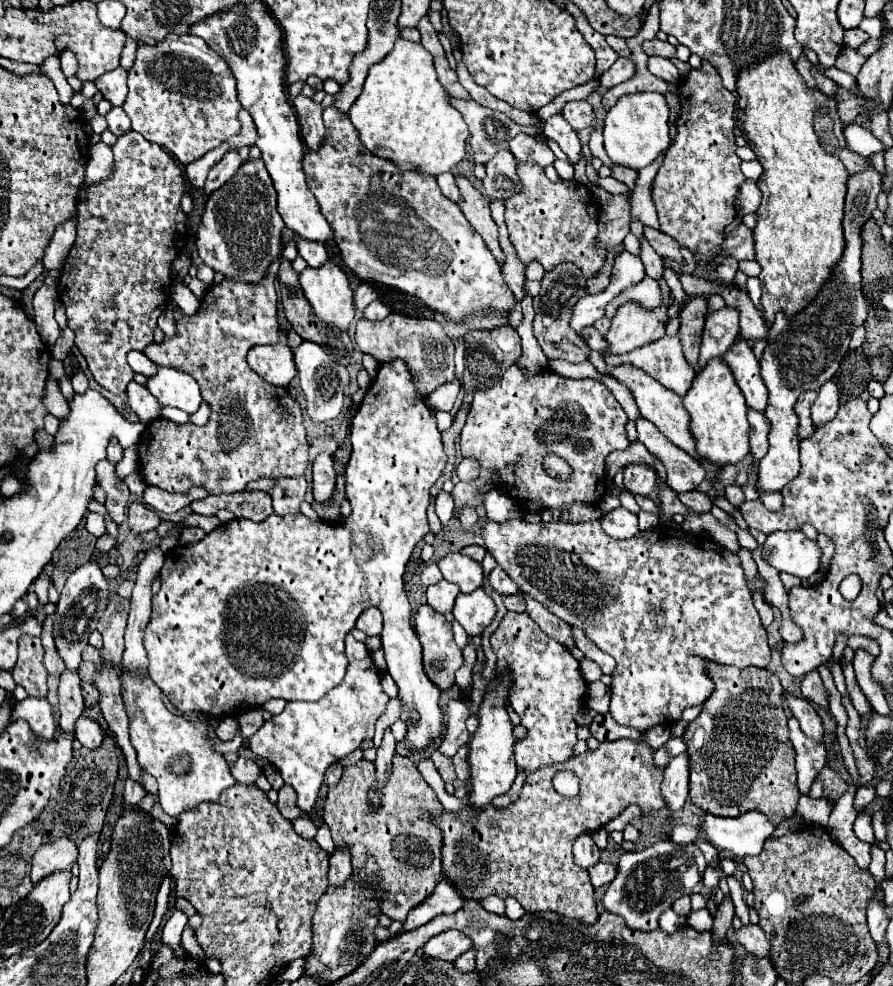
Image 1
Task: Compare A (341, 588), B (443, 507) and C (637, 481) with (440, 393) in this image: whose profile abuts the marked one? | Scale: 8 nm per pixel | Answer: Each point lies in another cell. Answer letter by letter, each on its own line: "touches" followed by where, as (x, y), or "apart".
A: touches (430, 405)
B: apart
C: apart

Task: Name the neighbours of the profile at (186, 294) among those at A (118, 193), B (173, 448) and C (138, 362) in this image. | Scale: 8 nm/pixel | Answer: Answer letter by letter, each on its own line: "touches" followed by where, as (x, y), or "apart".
A: touches (170, 290)
B: touches (195, 312)
C: apart

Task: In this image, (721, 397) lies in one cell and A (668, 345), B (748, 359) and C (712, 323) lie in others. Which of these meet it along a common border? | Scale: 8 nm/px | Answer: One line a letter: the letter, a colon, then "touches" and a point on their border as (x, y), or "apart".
A: touches (691, 384)
B: touches (735, 381)
C: touches (710, 360)

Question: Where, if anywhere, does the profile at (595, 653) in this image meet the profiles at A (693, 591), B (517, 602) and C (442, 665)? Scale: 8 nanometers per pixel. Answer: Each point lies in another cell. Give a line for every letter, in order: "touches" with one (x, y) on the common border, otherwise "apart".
A: touches (596, 645)
B: apart
C: apart

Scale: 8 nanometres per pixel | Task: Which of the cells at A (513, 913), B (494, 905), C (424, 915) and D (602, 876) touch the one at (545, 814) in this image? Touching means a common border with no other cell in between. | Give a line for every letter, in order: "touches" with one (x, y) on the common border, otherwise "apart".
A: touches (517, 901)
B: touches (493, 895)
C: touches (454, 886)
D: touches (590, 880)

